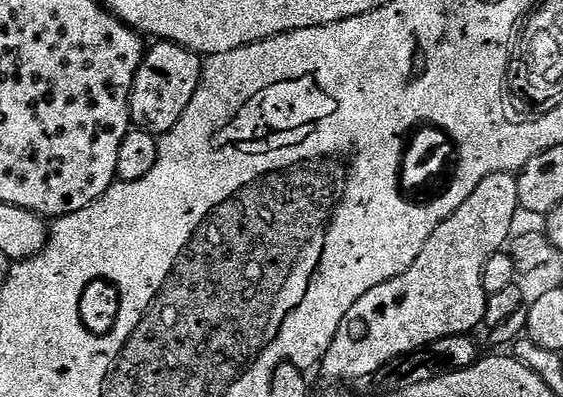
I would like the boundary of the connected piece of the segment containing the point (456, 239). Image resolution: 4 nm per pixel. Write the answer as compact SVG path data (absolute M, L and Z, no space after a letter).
M494 173L481 179L481 183L477 183L477 191L473 191L473 195L469 195L469 199L465 199L465 203L461 203L449 219L442 221L433 235L429 235L425 247L421 247L421 255L417 255L417 263L413 263L409 271L373 287L373 291L361 295L361 299L349 307L349 315L341 319L341 327L337 327L337 335L322 359L324 375L331 381L359 381L362 377L371 379L382 365L393 359L404 357L406 353L419 353L437 339L470 334L475 331L471 329L480 328L488 298L481 283L485 263L489 255L500 252L508 244L515 212L520 212L520 209L516 174Z

